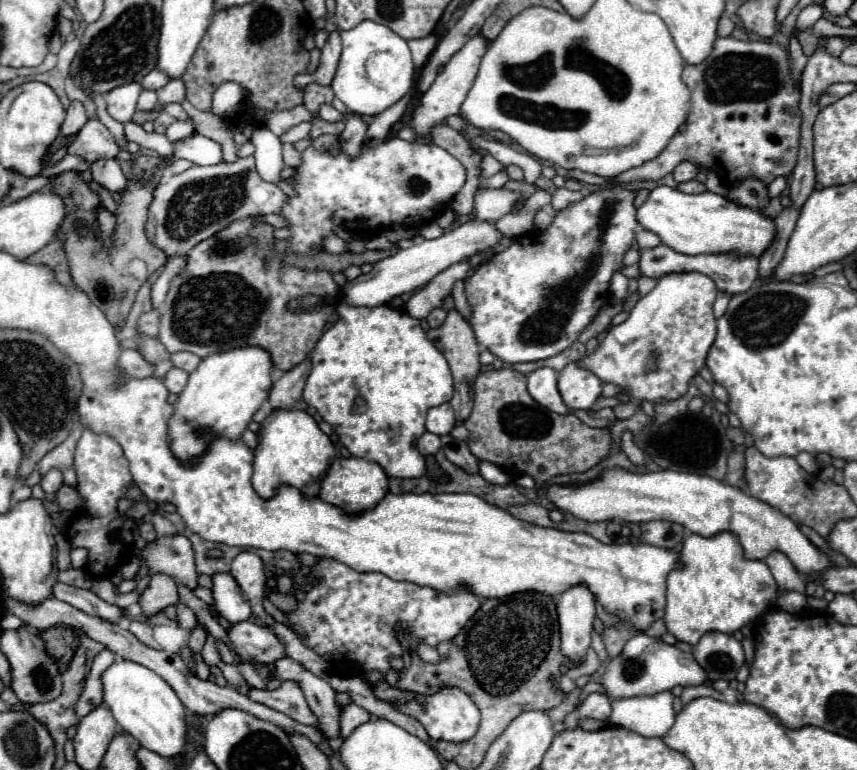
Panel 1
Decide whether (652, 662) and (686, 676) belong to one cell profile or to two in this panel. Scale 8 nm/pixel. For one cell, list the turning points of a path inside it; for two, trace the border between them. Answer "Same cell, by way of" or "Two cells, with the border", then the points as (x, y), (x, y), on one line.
Same cell, by way of (669, 671)

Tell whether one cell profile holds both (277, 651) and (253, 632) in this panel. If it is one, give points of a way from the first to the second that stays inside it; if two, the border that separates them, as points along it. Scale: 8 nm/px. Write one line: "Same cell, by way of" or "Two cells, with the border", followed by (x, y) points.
Same cell, by way of (268, 641)

